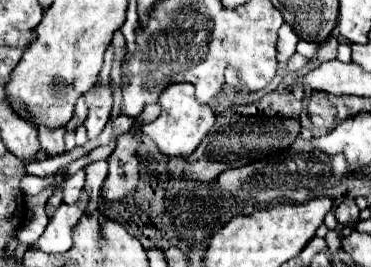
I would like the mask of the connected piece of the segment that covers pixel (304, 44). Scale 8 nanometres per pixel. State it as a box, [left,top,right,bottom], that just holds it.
[296,39,320,59]

